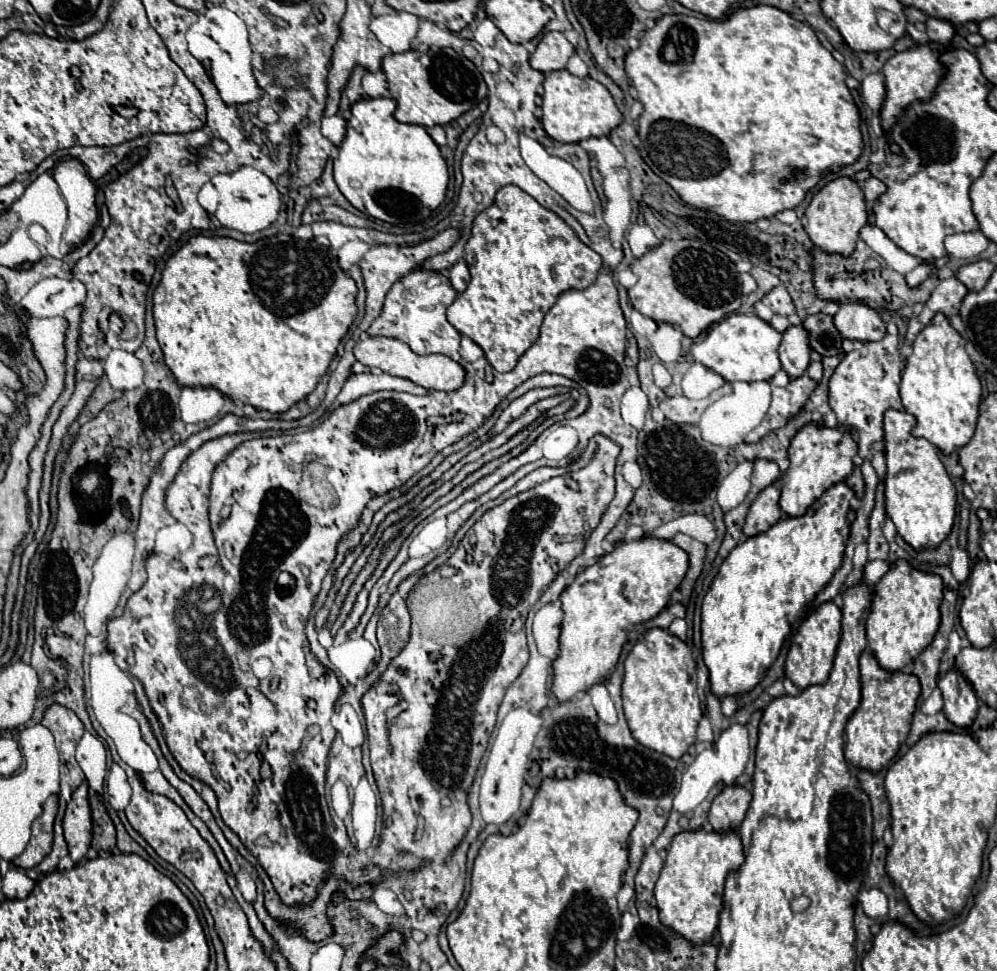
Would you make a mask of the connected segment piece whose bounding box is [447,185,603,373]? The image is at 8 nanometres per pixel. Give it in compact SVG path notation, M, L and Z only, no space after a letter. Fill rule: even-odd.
M505 185L497 191L493 205L475 217L471 239L465 245L465 263L471 271L471 283L447 309L447 319L461 335L473 339L485 351L489 363L503 373L511 371L521 355L539 339L543 317L557 301L557 295L595 283L603 261L557 213L539 205L517 185Z

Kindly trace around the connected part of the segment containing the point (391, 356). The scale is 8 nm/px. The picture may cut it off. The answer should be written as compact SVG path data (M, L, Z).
M363 337L355 347L353 355L357 361L361 361L367 367L379 367L385 373L397 375L397 377L407 377L413 383L425 387L425 389L439 389L439 391L455 391L465 383L465 367L451 359L449 355L417 355L409 349L407 343L391 337Z

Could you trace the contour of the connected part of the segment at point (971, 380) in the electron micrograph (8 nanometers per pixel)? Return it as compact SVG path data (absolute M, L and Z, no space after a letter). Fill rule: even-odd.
M937 313L913 343L913 353L901 379L901 401L905 411L917 419L913 435L927 439L943 455L951 455L971 441L979 417L981 383L965 351L965 339L949 325L943 313Z

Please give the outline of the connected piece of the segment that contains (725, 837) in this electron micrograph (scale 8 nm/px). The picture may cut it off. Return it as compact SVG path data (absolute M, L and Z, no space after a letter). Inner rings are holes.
M691 831L679 833L671 847L667 849L667 859L659 881L655 883L655 901L659 909L659 919L665 927L689 939L695 947L707 943L717 931L719 911L723 907L723 885L729 871L741 867L745 861L741 839L735 831L715 833L715 831Z

